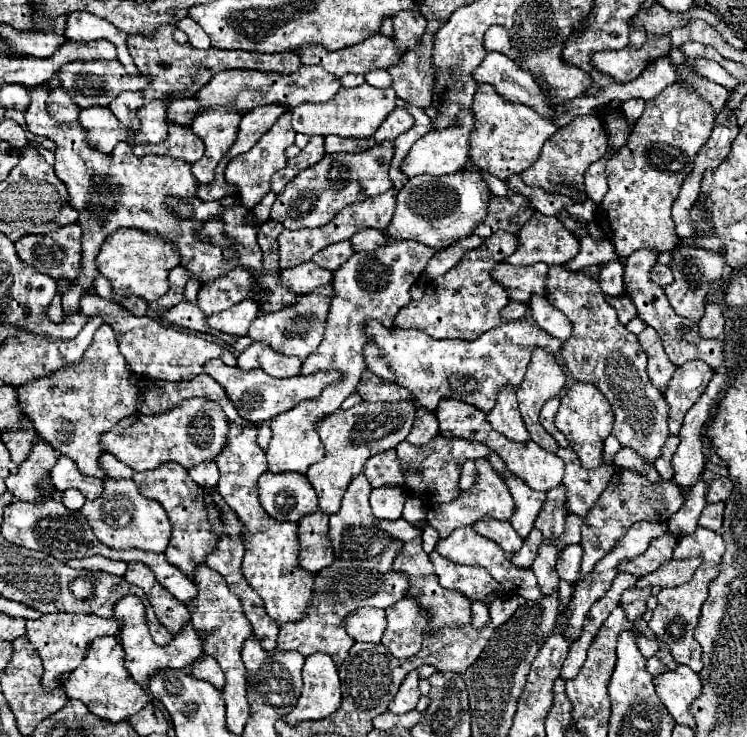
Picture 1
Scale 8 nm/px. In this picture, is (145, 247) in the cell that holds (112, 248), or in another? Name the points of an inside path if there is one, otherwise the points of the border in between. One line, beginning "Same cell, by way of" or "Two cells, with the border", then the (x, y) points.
Same cell, by way of (128, 249)

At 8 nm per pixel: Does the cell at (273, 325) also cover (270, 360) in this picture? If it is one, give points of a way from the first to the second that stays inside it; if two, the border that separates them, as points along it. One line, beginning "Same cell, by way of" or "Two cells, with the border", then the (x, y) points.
Two cells, with the border (255, 342), (265, 342), (277, 353), (282, 353), (287, 357), (298, 357), (302, 362)

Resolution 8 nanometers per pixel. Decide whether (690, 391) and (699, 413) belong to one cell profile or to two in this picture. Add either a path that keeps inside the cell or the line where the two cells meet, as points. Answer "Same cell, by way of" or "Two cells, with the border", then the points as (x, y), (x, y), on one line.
Two cells, with the border (678, 436), (687, 411), (693, 407), (699, 400), (699, 397), (706, 391), (710, 378), (713, 378), (715, 374)

